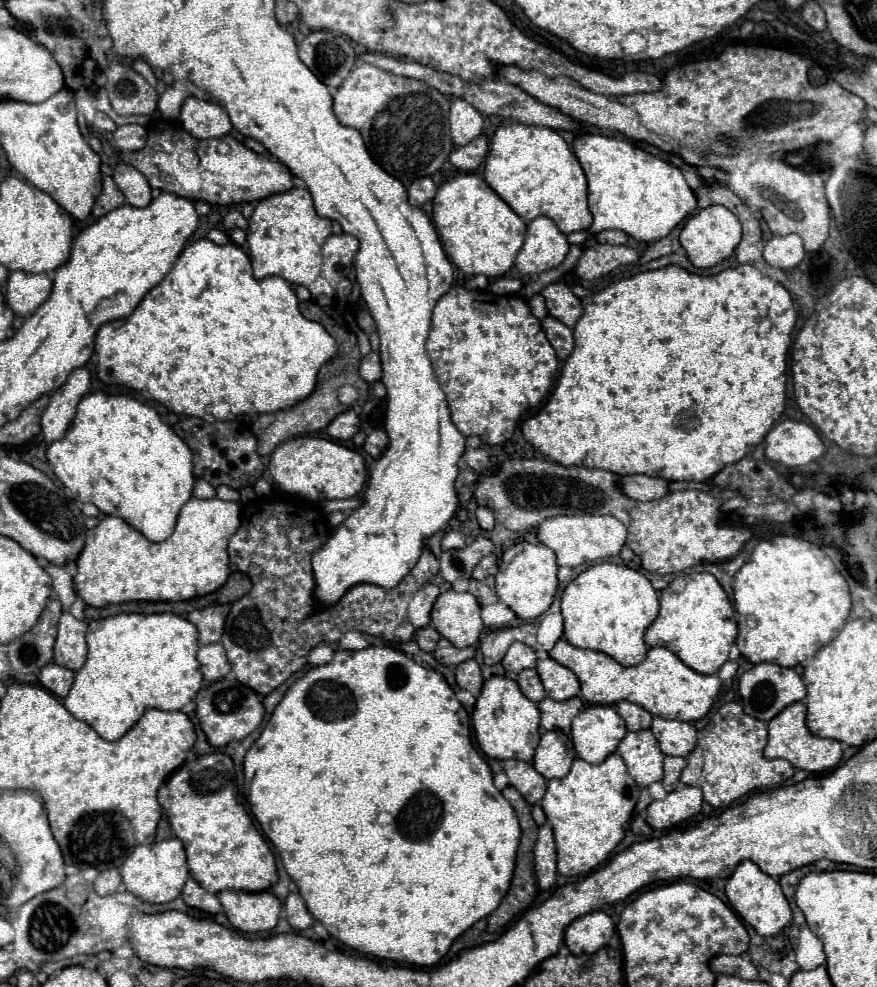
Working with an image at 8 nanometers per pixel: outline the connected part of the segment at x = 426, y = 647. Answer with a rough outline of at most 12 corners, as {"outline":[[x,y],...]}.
{"outline":[[432,626],[418,628],[416,640],[424,652],[436,648],[438,634]]}

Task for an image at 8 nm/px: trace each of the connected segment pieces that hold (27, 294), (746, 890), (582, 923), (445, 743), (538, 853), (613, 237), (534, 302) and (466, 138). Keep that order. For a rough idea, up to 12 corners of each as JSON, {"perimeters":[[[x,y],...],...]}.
{"perimeters":[[[10,272],[6,302],[30,316],[52,292],[48,274]],[[752,860],[736,866],[726,898],[762,937],[779,935],[792,910],[776,878]],[[590,912],[566,928],[572,954],[607,946],[612,918]],[[336,650],[244,756],[308,912],[432,966],[522,831],[442,674]],[[540,826],[534,846],[538,886],[556,884],[556,846],[552,828]],[[620,230],[598,232],[598,242],[626,244],[628,236]],[[542,294],[528,300],[528,306],[536,318],[548,316]],[[464,98],[450,106],[450,132],[456,144],[482,134],[482,114]]]}

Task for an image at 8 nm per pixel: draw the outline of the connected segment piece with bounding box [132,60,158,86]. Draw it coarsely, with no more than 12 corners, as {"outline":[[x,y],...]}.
{"outline":[[134,60],[132,68],[152,86],[158,84],[152,68],[144,60]]}

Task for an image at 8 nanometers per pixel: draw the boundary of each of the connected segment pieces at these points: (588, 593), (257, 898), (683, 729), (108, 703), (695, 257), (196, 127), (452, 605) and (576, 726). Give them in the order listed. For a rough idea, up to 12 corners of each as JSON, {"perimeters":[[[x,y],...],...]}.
{"perimeters":[[[594,564],[566,586],[564,638],[622,666],[646,658],[658,596]],[[218,892],[222,912],[240,932],[278,924],[270,892]],[[656,716],[652,732],[664,754],[688,756],[696,746],[690,722]],[[176,614],[88,624],[64,698],[118,740],[146,708],[202,688],[198,630]],[[712,204],[690,216],[680,244],[710,268],[732,256],[740,220]],[[188,96],[178,118],[196,138],[232,130],[226,110]],[[442,592],[432,626],[456,648],[484,628],[478,600]],[[588,706],[572,720],[578,756],[598,764],[628,728],[614,706]]]}

